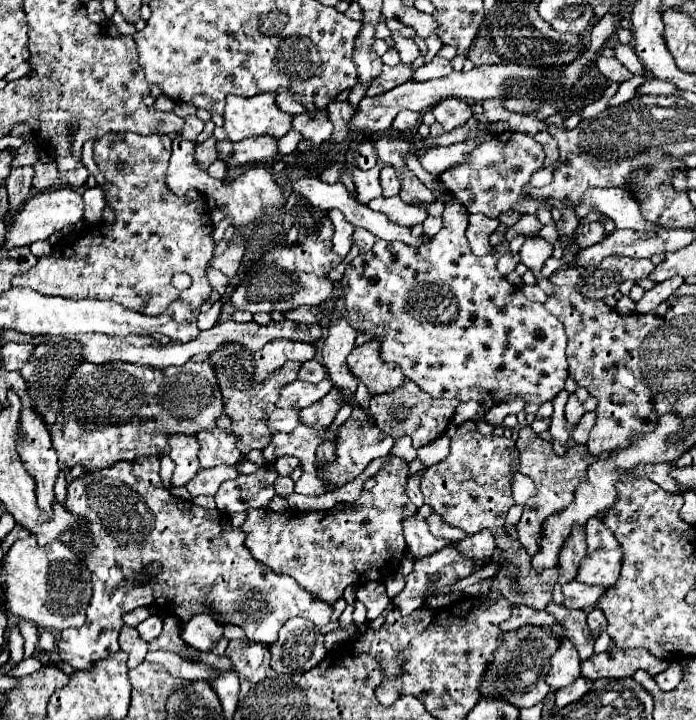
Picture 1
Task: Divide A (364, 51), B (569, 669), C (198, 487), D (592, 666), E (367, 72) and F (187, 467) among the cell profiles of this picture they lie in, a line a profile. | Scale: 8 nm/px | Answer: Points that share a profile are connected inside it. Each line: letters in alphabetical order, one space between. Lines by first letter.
A E
B
C
D
F

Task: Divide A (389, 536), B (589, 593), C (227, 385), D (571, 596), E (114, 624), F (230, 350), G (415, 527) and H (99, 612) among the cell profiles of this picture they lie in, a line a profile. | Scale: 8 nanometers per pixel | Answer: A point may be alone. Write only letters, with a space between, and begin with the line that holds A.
A
B D
C F
E H
G

